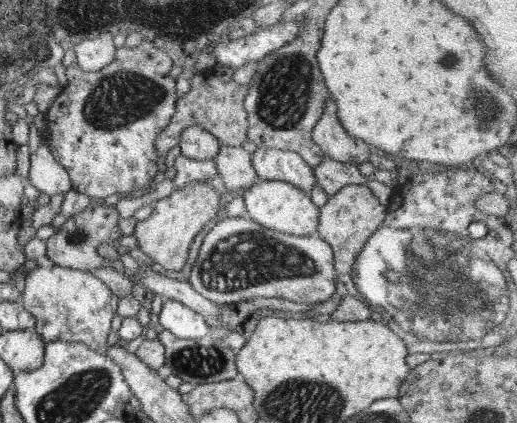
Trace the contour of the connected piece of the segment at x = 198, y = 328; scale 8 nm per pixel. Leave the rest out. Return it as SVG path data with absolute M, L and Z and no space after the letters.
M164 299L158 322L161 328L183 339L206 337L212 330L201 313L174 299Z

